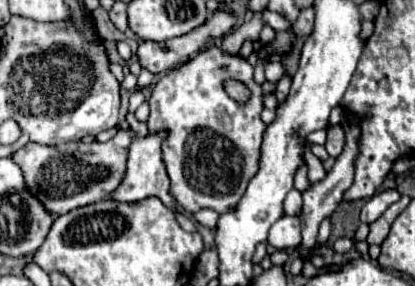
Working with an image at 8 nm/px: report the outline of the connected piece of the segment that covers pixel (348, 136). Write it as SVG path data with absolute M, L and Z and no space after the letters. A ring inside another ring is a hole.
M353 115L343 129L346 143L343 152L336 158L332 171L328 173L326 179L322 179L322 181L318 181L318 183L312 183L312 185L302 193L302 197L304 197L304 207L302 207L302 215L300 215L300 221L302 221L302 249L300 249L300 253L302 253L304 259L308 259L310 249L316 245L320 221L322 221L324 217L328 217L328 215L334 213L334 209L338 207L338 203L340 203L340 199L342 199L342 193L352 185L354 180L353 165L356 157L358 157L357 141L358 137L360 137L358 119Z

